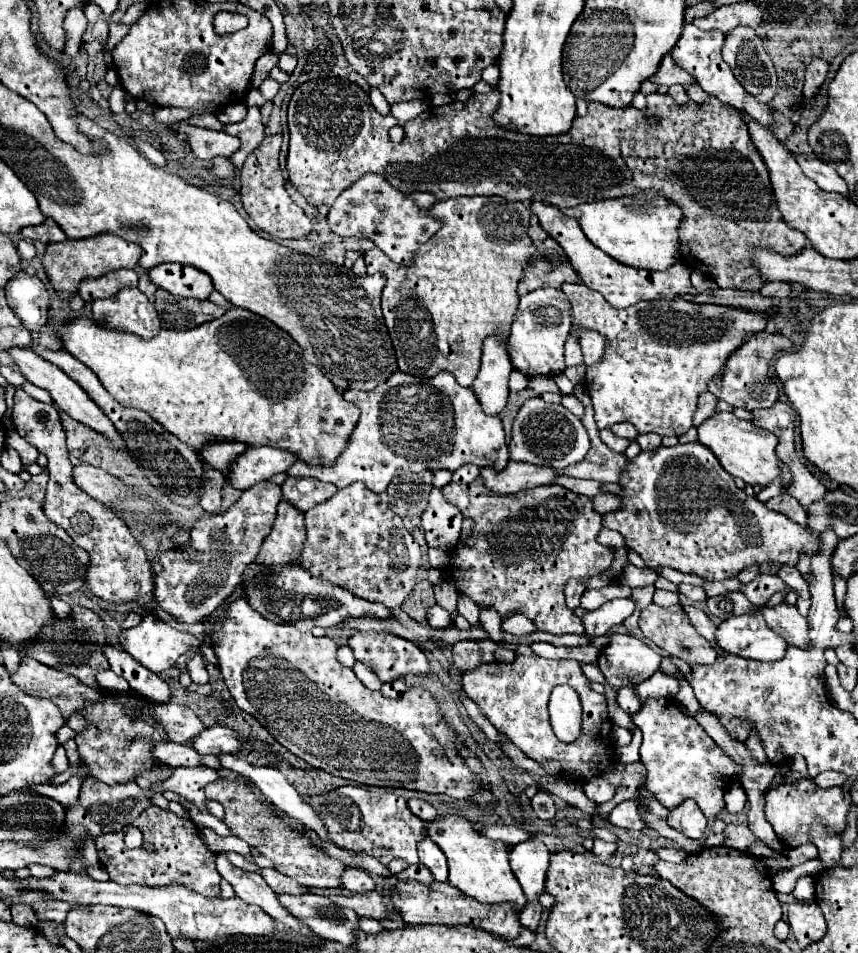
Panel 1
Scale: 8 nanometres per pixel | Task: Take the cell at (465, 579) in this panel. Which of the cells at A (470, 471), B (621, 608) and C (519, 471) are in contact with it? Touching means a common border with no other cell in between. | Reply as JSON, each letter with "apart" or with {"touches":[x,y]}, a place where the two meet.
{"A":{"touches":[465,483]},"B":{"touches":[583,625]},"C":{"touches":[514,492]}}

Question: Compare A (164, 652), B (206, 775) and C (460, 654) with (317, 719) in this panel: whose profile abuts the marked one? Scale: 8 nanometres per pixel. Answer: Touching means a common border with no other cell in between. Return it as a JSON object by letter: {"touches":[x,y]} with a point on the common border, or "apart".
{"A":{"touches":[213,651]},"B":"apart","C":"apart"}

